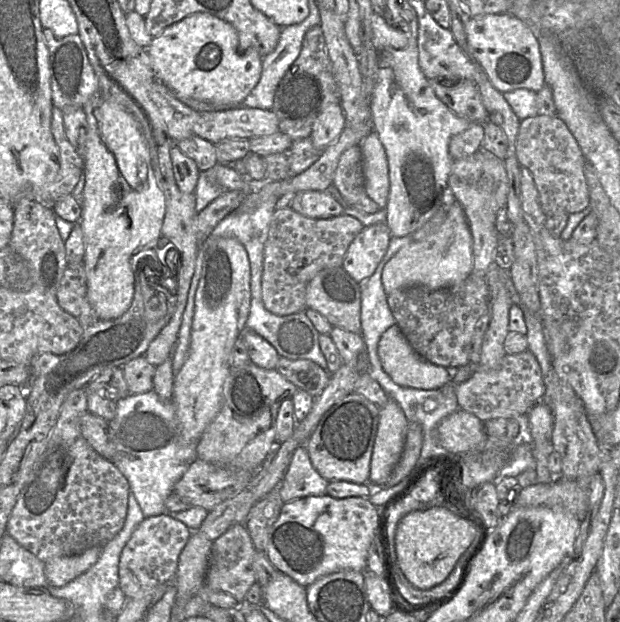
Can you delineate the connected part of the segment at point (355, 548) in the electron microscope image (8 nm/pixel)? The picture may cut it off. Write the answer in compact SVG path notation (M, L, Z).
M328 494L297 498L283 504L280 515L273 524L266 548L271 564L307 587L317 579L342 570L367 570L367 557L371 543L376 537L378 508L366 497L334 498Z

